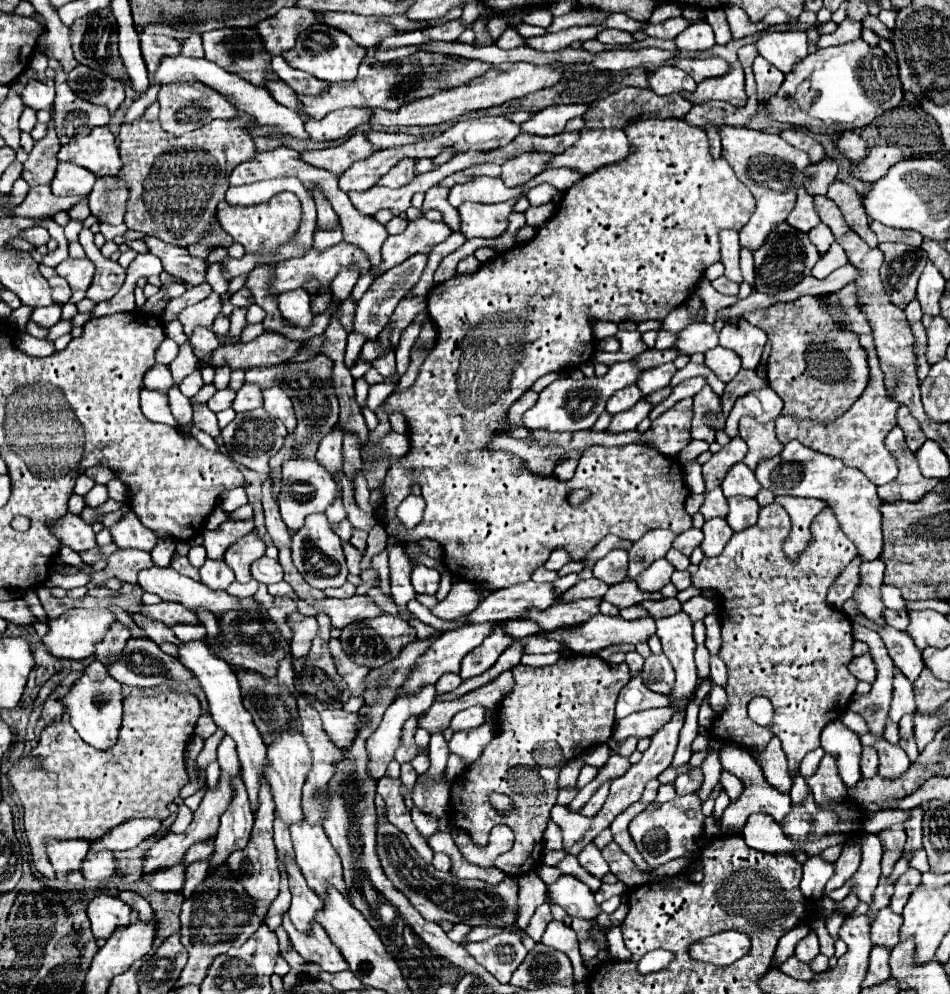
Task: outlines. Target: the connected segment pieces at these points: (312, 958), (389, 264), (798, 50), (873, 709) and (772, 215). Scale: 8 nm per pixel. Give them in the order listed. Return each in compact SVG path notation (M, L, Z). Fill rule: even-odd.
M284 914L282 926L286 928L294 950L296 950L306 962L316 962L318 966L322 966L322 970L326 970L326 972L330 972L330 974L348 970L348 964L344 962L340 950L332 944L332 940L328 938L326 930L324 930L318 922L312 924L312 932L302 934L302 932L298 932L298 930L292 926L288 914Z
M416 218L408 222L408 228L398 236L388 236L382 248L382 262L378 268L370 268L368 274L362 274L352 290L354 300L360 300L362 294L374 282L374 276L384 274L386 270L402 264L414 254L430 254L432 248L444 242L452 230L444 222L430 222L426 218Z
M788 30L788 32L764 32L756 42L758 54L774 64L780 72L788 74L794 62L802 60L808 54L806 32Z
M852 622L852 626L854 626L854 638L868 644L868 648L874 656L872 660L876 664L877 676L870 694L866 694L866 696L854 694L850 698L848 708L852 712L860 714L868 722L868 728L872 734L884 734L884 722L886 722L886 716L889 716L890 700L892 700L894 662L888 656L888 650L886 650L882 638L878 636L878 632L864 628L856 622Z
M718 126L718 134L722 138L722 156L756 198L756 212L740 230L742 248L754 252L766 242L772 228L786 222L796 202L796 190L806 180L804 168L810 166L810 160L806 152L786 144L778 134L756 132L746 126Z

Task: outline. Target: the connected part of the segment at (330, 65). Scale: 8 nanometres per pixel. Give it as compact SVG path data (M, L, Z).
M324 24L308 26L308 30L302 30L302 34L296 38L296 46L288 50L288 54L282 54L288 66L304 70L324 82L350 82L352 78L356 78L358 66L364 56L366 48L358 46L348 34Z

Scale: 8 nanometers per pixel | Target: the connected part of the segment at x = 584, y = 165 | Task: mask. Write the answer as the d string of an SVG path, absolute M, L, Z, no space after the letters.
M608 128L608 130L582 130L580 140L576 146L568 148L564 154L556 154L552 158L552 162L548 164L548 168L570 168L570 170L578 170L580 174L592 174L596 168L624 160L630 154L630 142L624 134L624 130L616 130L616 128Z

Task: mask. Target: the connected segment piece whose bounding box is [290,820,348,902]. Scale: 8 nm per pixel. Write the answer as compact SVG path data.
M306 820L300 826L290 828L296 862L300 872L304 874L308 886L326 902L328 886L334 886L348 898L348 888L342 878L342 864L328 842L328 836L320 826L310 826Z

